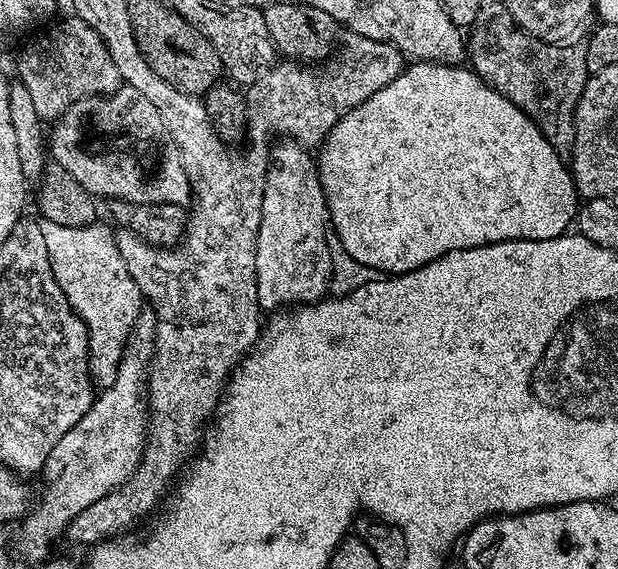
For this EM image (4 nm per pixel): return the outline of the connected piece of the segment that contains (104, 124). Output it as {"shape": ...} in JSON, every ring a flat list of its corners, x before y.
{"shape":[[121,84,120,88,105,97,90,97,74,102,50,129,50,157,60,165,93,198,125,201,126,203,150,203,151,205,187,206,190,201,190,182,184,170,184,160,180,158,178,147,172,142,162,115,154,108,154,103,146,99,134,87]]}

